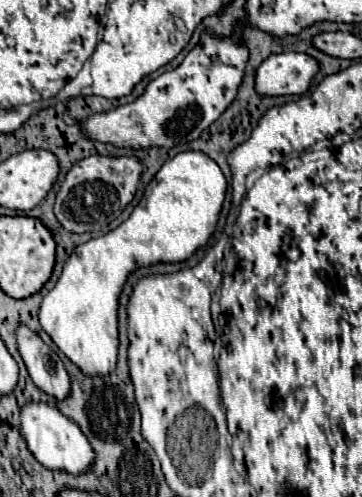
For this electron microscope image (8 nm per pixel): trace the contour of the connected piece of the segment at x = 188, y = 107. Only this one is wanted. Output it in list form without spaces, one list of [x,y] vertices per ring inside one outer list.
[[[205,34],[201,44],[185,56],[181,66],[151,80],[141,98],[111,112],[89,116],[81,122],[81,132],[91,140],[127,150],[175,148],[177,144],[197,140],[201,132],[209,128],[233,102],[243,80],[247,56],[247,50],[237,42],[237,38],[219,40]]]

